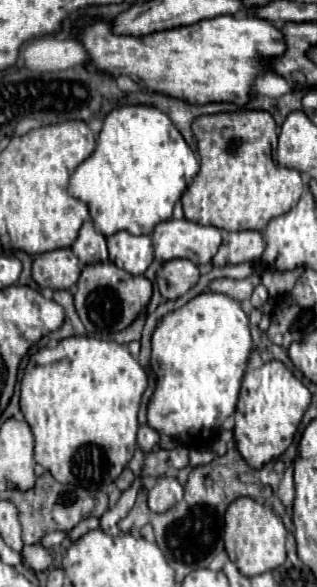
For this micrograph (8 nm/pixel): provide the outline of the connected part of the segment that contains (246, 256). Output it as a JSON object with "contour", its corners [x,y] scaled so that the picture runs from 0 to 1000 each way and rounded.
{"contour":[[[763,392],[763,395],[707,395],[700,419],[669,440],[669,453],[707,450],[770,450],[808,446],[833,429],[833,409],[820,395]]]}

